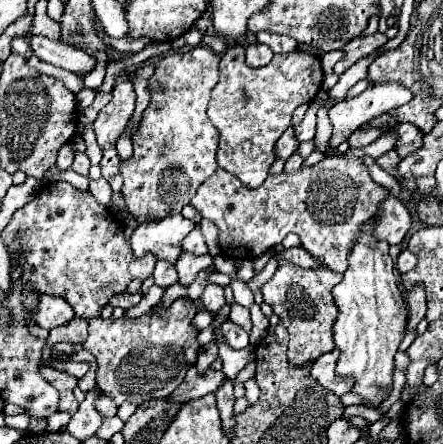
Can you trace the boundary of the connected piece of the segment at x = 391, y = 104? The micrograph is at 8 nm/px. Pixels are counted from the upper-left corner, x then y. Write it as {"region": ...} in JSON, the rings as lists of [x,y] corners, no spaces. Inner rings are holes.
{"region":[[[385,82],[369,86],[355,98],[337,102],[329,108],[329,118],[333,124],[333,136],[329,140],[331,148],[337,148],[363,124],[369,124],[381,114],[387,114],[389,110],[411,102],[411,98],[411,90],[399,86],[399,82]]]}

